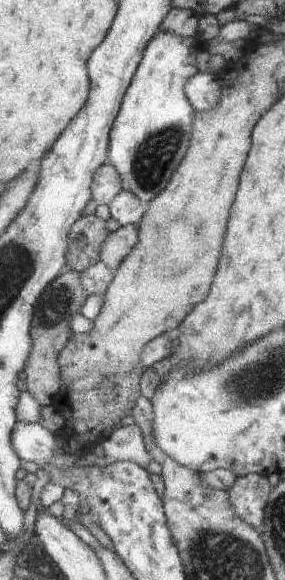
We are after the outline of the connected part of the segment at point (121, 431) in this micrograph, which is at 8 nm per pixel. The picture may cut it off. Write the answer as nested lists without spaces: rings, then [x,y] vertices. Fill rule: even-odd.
[[[136,423],[116,429],[110,438],[102,442],[102,446],[105,455],[112,463],[130,461],[148,470],[153,460],[148,452],[142,429]]]

